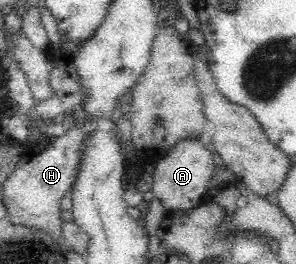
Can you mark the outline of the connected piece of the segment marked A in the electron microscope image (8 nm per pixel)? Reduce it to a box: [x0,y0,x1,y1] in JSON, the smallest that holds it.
[151,139,218,217]

